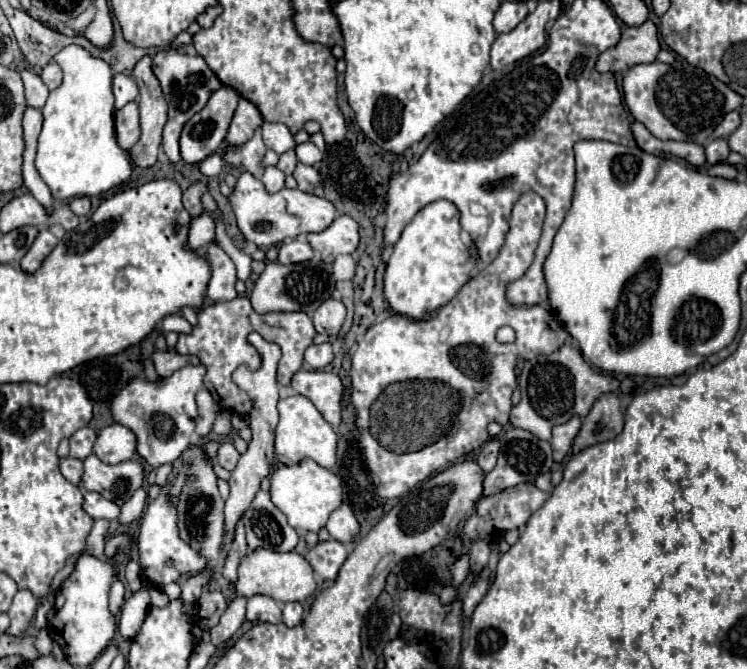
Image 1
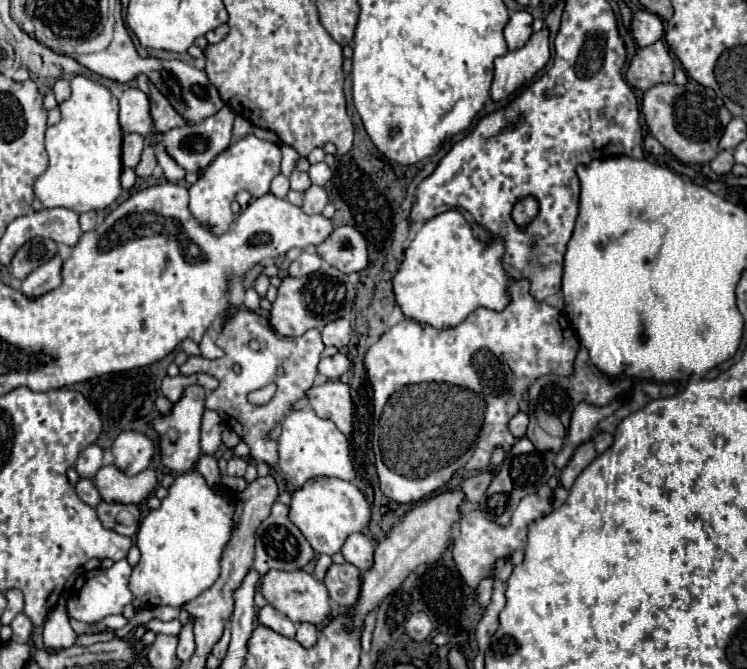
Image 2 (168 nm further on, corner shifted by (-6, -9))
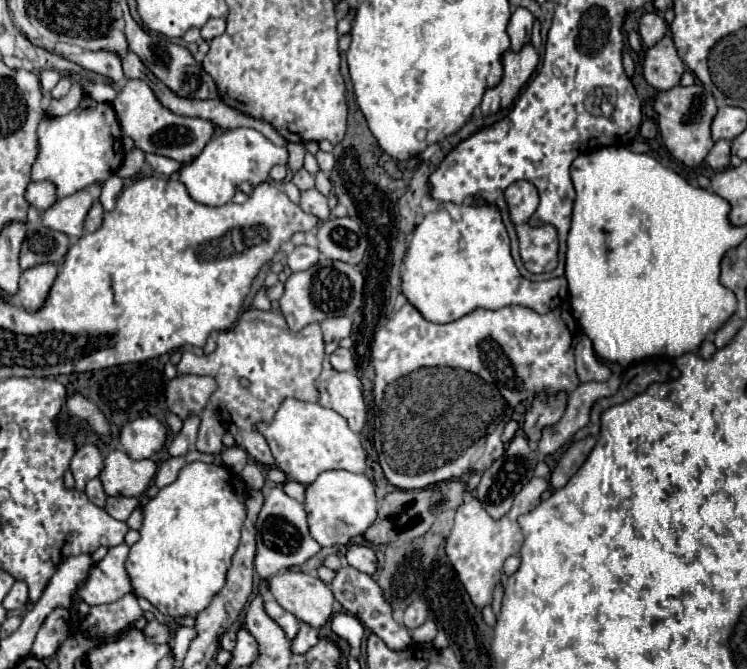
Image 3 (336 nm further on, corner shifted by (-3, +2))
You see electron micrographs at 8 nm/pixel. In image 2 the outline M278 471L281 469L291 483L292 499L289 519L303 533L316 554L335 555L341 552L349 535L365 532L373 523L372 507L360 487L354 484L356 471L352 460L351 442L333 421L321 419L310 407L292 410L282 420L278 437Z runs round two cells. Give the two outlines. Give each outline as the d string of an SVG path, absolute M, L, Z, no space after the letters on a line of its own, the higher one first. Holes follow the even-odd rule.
M313 408L292 410L283 418L278 438L277 469L285 473L291 489L299 489L306 481L318 477L334 477L354 482L356 471L349 437L339 431L333 421L317 416Z
M318 477L306 481L299 489L291 489L289 519L303 533L316 554L341 552L349 535L365 532L373 523L372 507L360 487L343 479Z

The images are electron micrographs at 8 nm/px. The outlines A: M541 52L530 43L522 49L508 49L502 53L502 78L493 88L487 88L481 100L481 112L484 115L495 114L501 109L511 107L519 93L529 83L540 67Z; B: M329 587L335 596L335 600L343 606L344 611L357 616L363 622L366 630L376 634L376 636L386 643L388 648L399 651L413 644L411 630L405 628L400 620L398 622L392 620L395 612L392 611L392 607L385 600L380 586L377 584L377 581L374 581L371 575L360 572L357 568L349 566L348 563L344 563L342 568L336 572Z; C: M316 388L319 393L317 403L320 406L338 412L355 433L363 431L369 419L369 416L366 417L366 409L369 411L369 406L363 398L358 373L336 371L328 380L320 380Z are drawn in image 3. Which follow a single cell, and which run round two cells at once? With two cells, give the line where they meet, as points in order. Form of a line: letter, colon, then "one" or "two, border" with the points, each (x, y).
A: one
B: one
C: one

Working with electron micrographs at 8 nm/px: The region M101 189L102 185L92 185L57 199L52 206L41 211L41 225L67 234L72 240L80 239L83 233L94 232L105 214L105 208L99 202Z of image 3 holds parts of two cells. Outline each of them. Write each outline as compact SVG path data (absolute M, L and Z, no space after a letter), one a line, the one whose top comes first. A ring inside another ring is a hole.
M92 185L71 196L57 199L52 206L41 211L41 225L67 234L72 240L80 239L88 210L99 201L101 189L102 185Z
M96 201L88 210L88 215L84 220L83 233L90 233L97 230L102 222L103 215L105 214L105 208L102 203Z

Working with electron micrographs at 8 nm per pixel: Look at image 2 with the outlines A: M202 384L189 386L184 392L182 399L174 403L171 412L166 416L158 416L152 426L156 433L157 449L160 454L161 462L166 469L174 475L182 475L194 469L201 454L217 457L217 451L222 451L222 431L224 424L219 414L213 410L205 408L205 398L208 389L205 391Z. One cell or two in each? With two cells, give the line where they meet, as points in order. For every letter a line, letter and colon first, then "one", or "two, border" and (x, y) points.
A: two, border (206, 409), (201, 415), (199, 428), (199, 445), (202, 453)

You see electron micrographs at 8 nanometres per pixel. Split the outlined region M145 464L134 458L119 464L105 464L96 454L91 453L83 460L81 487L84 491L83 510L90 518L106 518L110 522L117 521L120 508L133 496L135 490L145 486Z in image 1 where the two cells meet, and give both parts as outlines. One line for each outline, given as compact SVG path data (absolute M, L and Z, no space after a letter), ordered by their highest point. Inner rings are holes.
M91 453L83 460L81 487L83 491L101 494L120 509L135 490L145 486L145 474L145 464L137 458L111 465Z
M84 491L82 507L90 518L106 518L112 523L117 521L120 515L119 507L101 497L101 494L97 494L97 492Z

